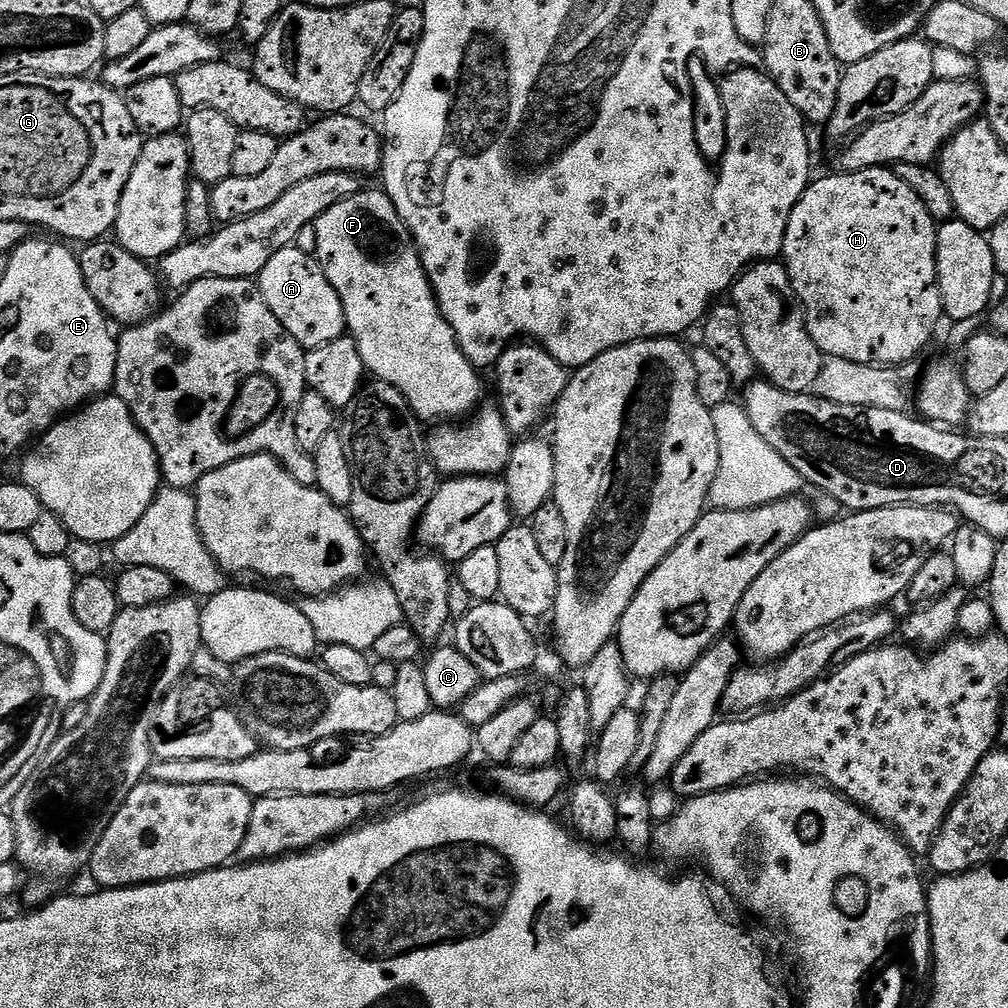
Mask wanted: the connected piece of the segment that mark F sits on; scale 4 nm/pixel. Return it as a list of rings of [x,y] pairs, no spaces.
[[[361,190],[356,196],[338,202],[338,206],[330,206],[326,214],[317,218],[315,225],[314,255],[330,286],[338,290],[338,298],[348,323],[347,331],[358,346],[365,369],[375,379],[385,380],[400,391],[421,421],[456,422],[475,413],[481,407],[480,399],[484,396],[481,373],[466,358],[450,322],[446,322],[440,313],[432,283],[428,281],[420,261],[420,252],[387,192]]]

